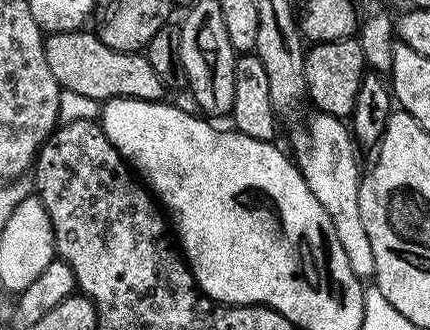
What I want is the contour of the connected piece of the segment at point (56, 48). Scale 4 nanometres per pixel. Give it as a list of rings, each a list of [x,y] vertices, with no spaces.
[[[91,30],[53,32],[44,39],[45,62],[53,70],[53,78],[60,89],[73,94],[85,94],[100,102],[125,98],[126,100],[162,101],[169,89],[162,78],[149,66],[146,55],[137,52],[113,50],[101,42],[98,34]]]

